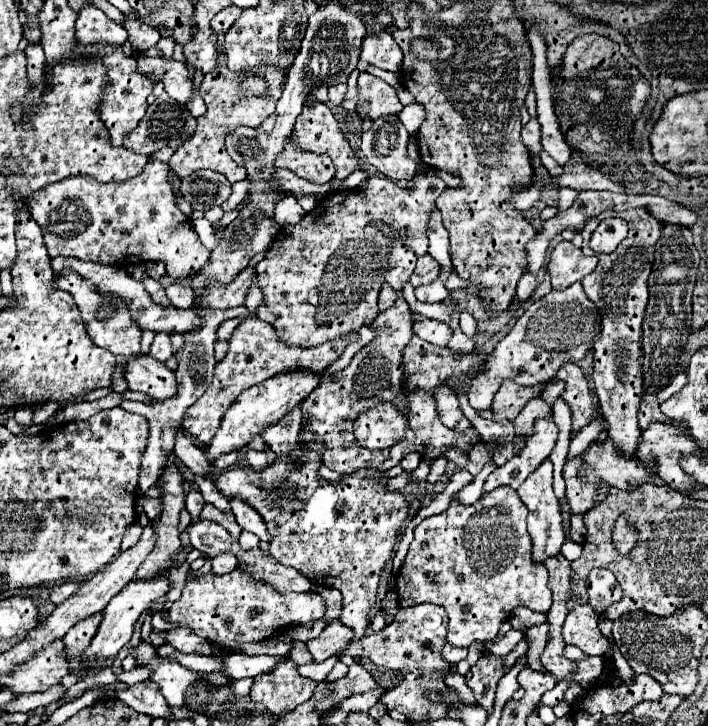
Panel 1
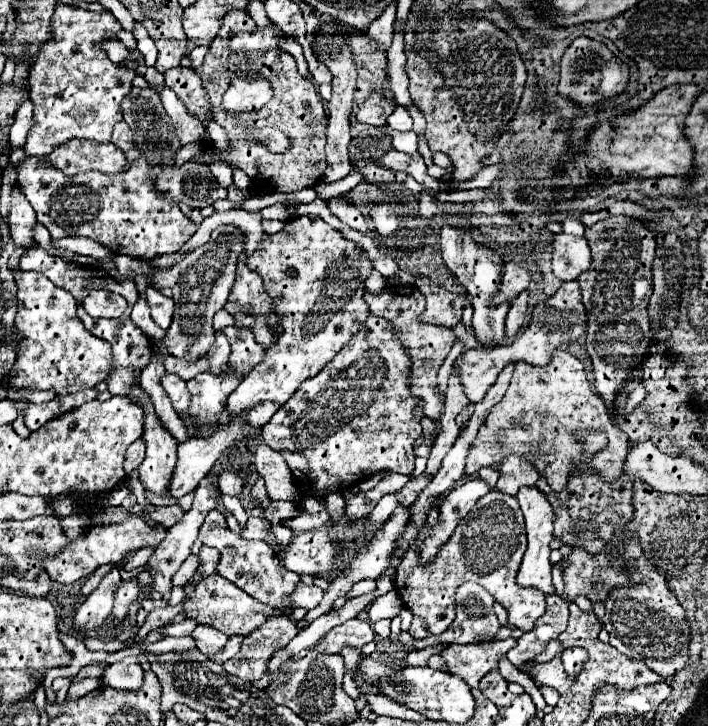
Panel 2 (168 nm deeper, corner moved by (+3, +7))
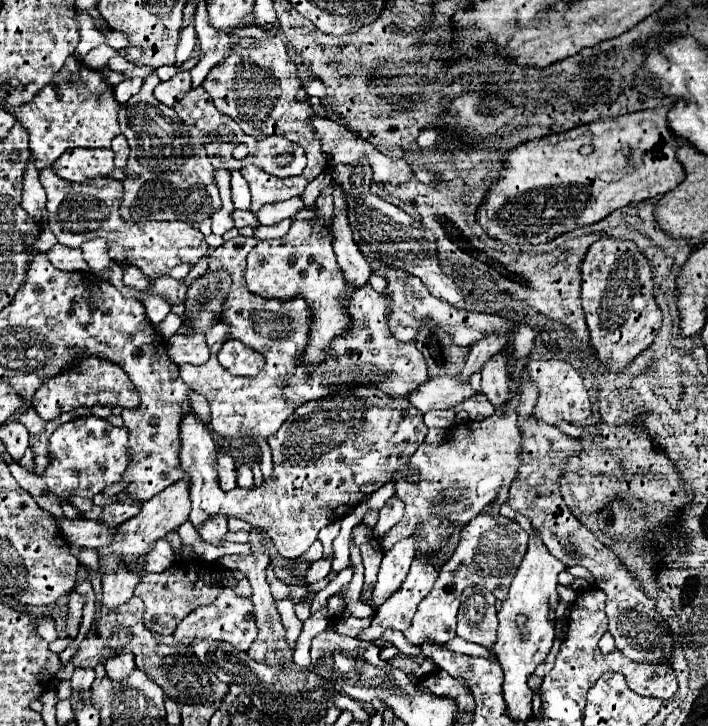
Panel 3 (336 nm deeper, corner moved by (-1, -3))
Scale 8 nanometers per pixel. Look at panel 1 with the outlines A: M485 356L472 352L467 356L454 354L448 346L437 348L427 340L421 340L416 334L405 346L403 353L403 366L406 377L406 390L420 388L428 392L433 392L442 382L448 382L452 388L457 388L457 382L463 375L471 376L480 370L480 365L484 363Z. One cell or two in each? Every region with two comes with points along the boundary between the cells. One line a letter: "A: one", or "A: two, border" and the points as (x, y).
A: one

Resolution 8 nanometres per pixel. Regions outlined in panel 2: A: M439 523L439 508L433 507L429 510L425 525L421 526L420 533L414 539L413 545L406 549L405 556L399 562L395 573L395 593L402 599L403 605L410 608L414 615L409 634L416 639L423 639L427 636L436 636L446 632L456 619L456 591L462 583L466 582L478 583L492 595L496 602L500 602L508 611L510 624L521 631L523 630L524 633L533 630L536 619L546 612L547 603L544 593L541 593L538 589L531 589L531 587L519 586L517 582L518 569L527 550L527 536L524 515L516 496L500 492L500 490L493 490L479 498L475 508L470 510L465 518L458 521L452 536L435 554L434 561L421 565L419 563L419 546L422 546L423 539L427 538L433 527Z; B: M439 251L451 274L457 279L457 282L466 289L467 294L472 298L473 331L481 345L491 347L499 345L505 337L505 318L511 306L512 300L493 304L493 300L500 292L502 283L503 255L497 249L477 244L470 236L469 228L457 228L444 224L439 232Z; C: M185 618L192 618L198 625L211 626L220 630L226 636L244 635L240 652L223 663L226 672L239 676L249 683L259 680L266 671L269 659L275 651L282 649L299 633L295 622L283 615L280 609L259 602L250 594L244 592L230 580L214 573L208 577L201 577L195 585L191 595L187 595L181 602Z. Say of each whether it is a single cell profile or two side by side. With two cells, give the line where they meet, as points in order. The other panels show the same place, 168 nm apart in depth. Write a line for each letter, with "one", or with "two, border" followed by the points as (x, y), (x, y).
A: one
B: one
C: two, border (282, 615), (278, 614), (269, 617), (250, 633), (244, 635)

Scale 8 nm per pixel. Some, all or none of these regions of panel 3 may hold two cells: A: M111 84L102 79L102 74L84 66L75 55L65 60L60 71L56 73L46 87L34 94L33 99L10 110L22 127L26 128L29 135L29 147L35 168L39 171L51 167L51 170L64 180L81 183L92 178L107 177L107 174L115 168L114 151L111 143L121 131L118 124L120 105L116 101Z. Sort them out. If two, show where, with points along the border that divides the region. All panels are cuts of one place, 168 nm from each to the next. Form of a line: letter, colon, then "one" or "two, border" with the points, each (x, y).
A: two, border (110, 149), (78, 146), (69, 148), (51, 166)

